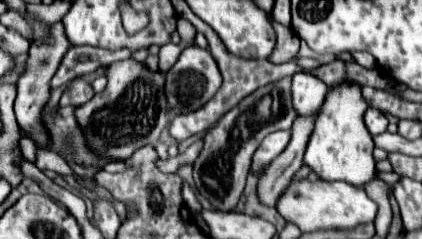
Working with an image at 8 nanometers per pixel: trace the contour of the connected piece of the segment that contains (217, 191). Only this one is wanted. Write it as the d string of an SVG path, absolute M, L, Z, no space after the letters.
M282 78L252 92L228 114L224 114L224 118L220 118L220 122L204 136L204 148L194 162L194 182L198 194L202 194L216 210L230 212L236 208L246 186L252 156L262 138L274 130L290 130L296 120L290 100L290 82L290 78Z

